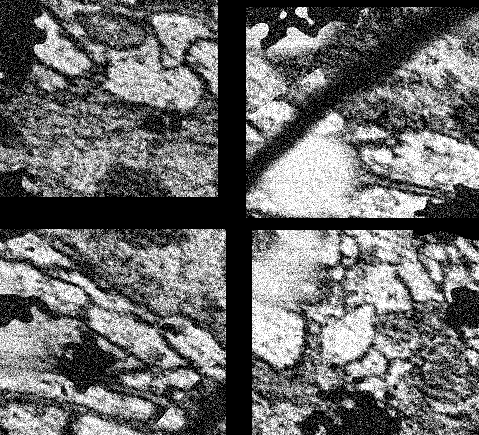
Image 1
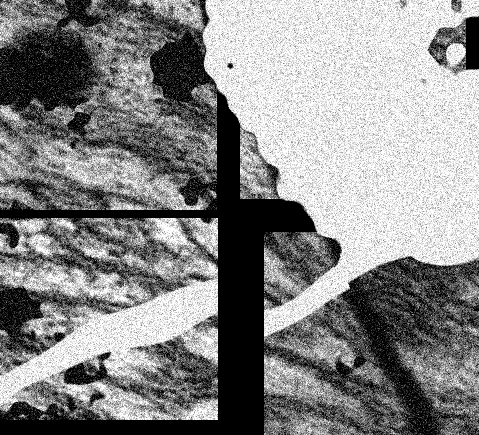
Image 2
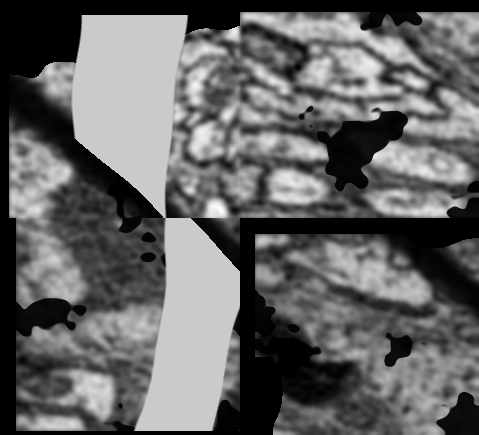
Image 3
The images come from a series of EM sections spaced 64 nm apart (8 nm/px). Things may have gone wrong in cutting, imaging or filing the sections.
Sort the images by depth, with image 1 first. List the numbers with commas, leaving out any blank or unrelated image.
1, 2, 3

